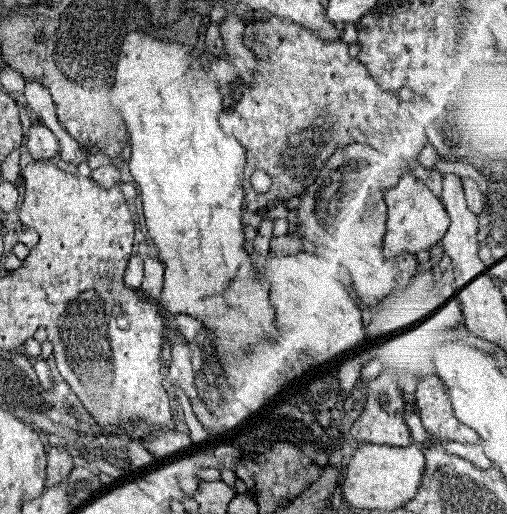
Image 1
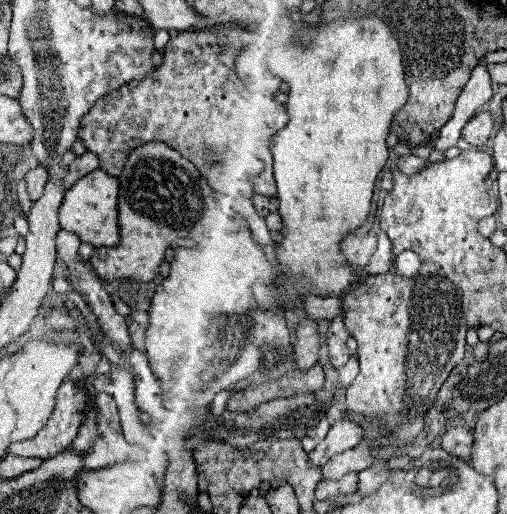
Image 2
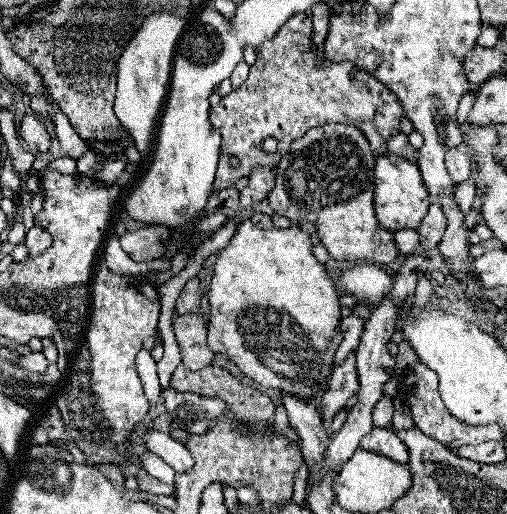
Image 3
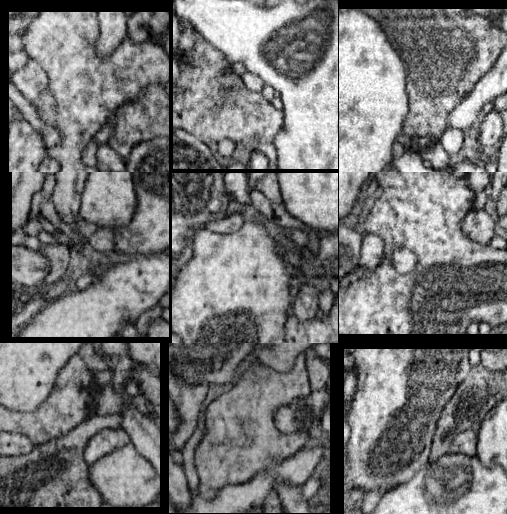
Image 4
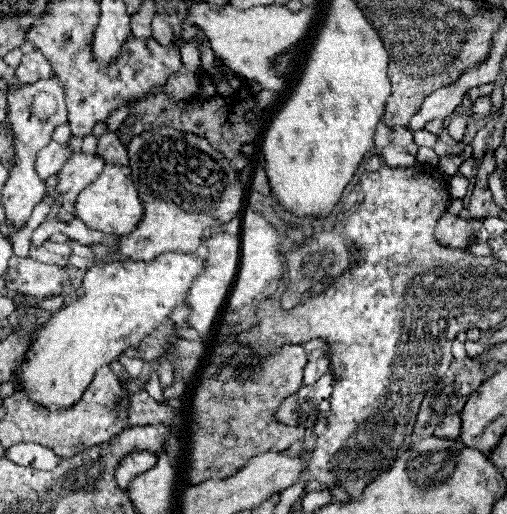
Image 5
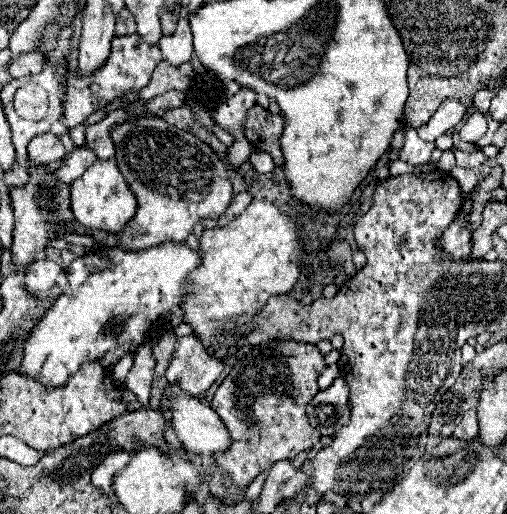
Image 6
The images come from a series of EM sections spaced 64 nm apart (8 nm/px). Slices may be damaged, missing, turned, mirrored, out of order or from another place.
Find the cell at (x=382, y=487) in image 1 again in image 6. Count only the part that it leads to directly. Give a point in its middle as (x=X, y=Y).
(x=153, y=485)

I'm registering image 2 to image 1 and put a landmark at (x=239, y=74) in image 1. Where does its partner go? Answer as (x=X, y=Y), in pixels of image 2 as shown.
(x=273, y=65)

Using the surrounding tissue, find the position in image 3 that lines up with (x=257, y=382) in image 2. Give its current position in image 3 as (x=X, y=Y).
(x=239, y=384)

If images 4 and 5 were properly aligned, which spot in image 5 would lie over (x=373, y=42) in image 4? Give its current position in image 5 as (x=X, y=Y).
(x=347, y=25)

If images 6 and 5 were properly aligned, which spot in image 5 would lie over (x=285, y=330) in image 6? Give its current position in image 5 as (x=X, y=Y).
(x=270, y=325)

